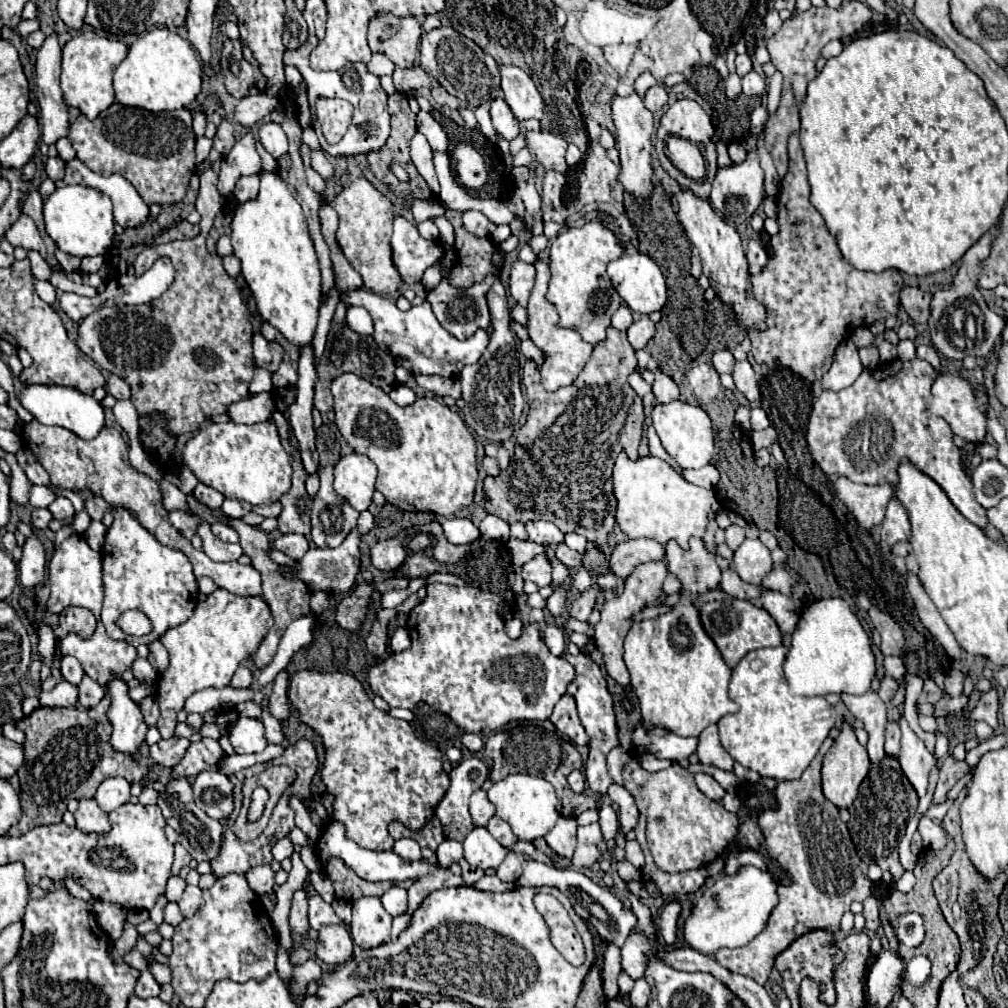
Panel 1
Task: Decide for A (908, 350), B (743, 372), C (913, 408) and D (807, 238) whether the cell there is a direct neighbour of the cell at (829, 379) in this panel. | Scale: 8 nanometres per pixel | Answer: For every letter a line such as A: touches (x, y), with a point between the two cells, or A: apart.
A: apart
B: apart
C: touches (846, 386)
D: touches (833, 356)

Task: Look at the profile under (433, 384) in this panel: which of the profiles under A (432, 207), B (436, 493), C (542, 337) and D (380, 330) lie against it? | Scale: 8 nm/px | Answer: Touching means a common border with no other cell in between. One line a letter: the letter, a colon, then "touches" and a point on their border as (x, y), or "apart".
A: apart
B: touches (434, 396)
C: apart
D: touches (436, 374)

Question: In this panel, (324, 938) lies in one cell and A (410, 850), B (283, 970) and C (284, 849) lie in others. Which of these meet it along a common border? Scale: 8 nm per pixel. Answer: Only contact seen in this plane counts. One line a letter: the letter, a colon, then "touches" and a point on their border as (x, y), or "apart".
A: apart
B: apart
C: apart

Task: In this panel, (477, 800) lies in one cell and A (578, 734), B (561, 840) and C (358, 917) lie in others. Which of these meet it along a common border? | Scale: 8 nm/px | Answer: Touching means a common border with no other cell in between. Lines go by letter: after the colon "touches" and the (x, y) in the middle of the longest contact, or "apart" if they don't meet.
A: apart
B: apart
C: apart

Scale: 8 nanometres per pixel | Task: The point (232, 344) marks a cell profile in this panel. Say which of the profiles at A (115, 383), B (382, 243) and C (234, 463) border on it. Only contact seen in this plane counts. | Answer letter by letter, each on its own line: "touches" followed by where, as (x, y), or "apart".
A: touches (123, 380)
B: apart
C: touches (202, 426)

